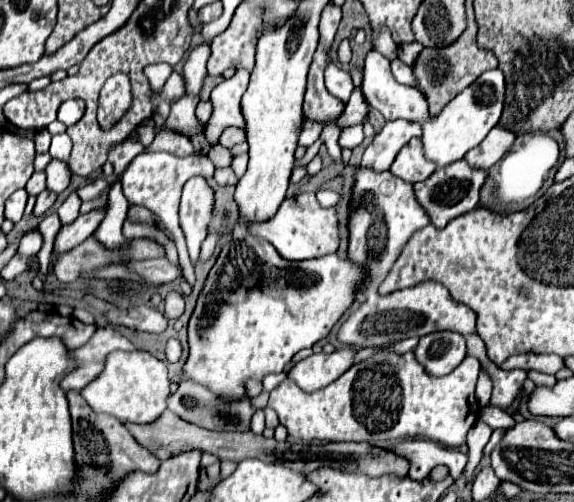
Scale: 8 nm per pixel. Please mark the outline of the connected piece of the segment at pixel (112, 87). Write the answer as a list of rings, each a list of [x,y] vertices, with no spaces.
[[[124,73],[111,76],[100,91],[97,120],[102,130],[110,130],[130,108],[130,78]]]

